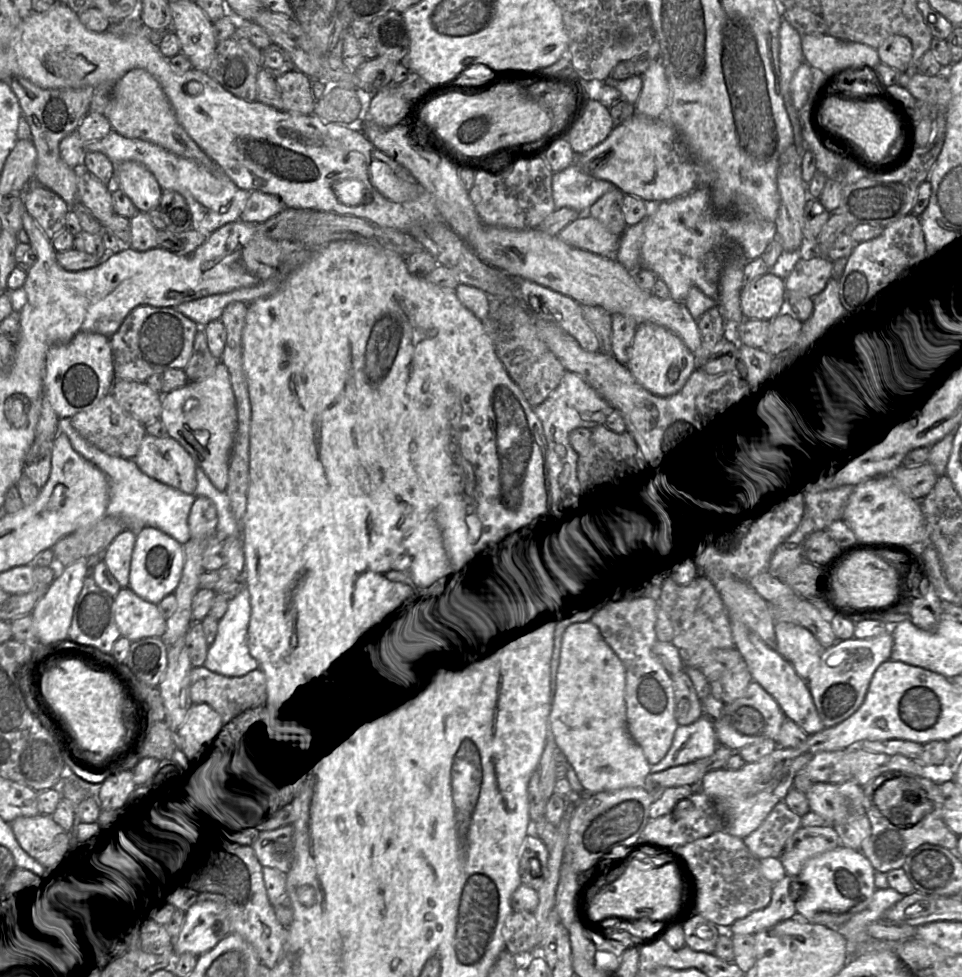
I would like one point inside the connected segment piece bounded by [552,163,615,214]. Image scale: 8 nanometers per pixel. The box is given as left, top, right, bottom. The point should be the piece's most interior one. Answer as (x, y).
(572, 187)

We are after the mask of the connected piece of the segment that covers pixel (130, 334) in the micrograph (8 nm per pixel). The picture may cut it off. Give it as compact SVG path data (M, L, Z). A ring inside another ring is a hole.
M149 305L136 307L126 317L118 331L110 338L115 379L146 382L155 373L162 373L175 368L184 369L191 357L198 328L199 326L194 321L176 311L173 307Z

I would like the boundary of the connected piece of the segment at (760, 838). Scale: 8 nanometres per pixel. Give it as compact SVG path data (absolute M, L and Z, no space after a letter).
M780 801L762 824L743 838L743 842L759 859L779 858L789 838L801 827L800 822L801 817Z

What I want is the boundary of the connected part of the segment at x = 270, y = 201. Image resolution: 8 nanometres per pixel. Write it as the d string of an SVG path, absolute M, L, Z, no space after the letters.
M254 190L250 191L239 219L247 223L261 223L275 217L284 208L278 196Z

